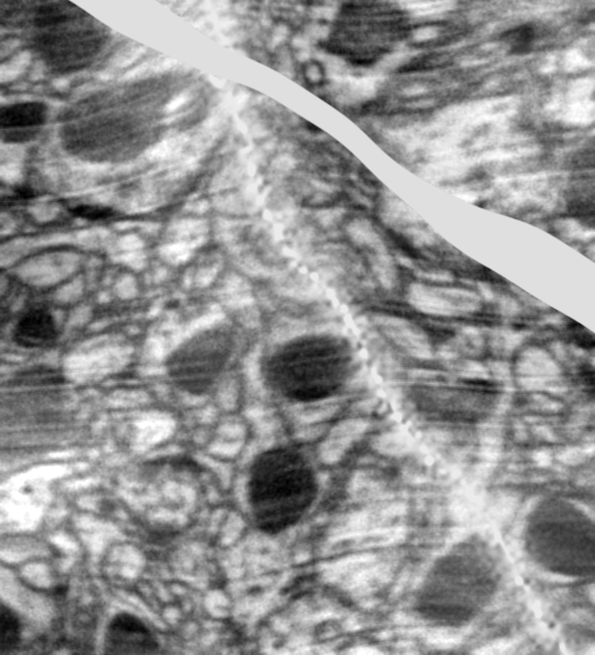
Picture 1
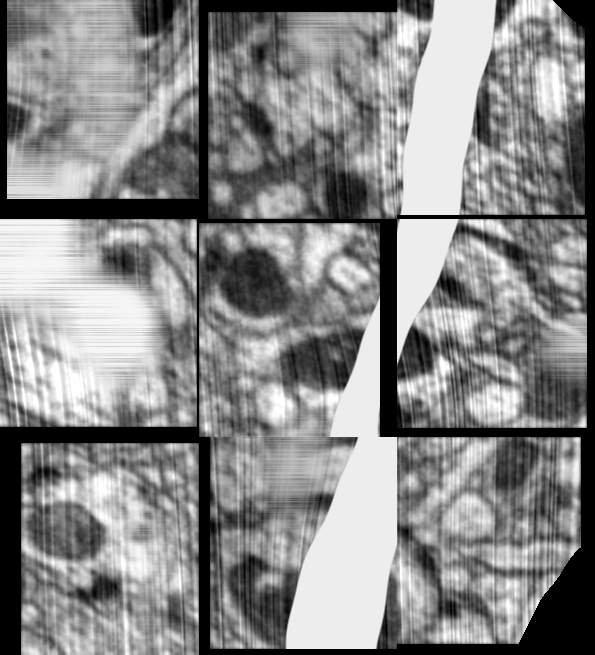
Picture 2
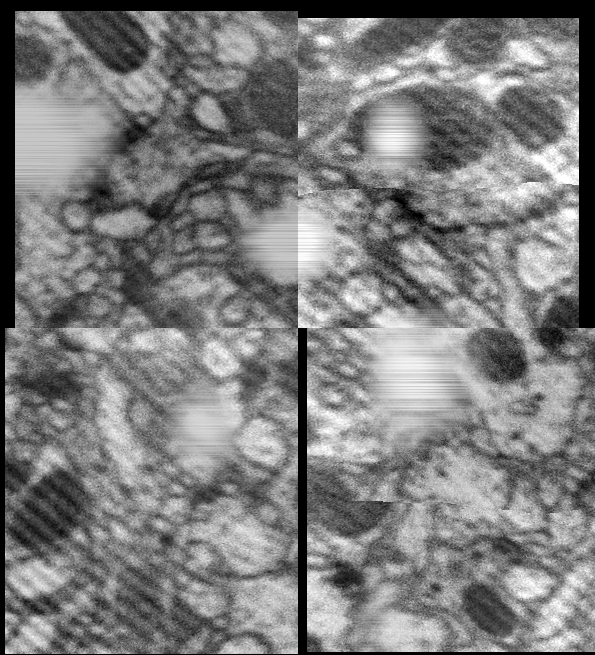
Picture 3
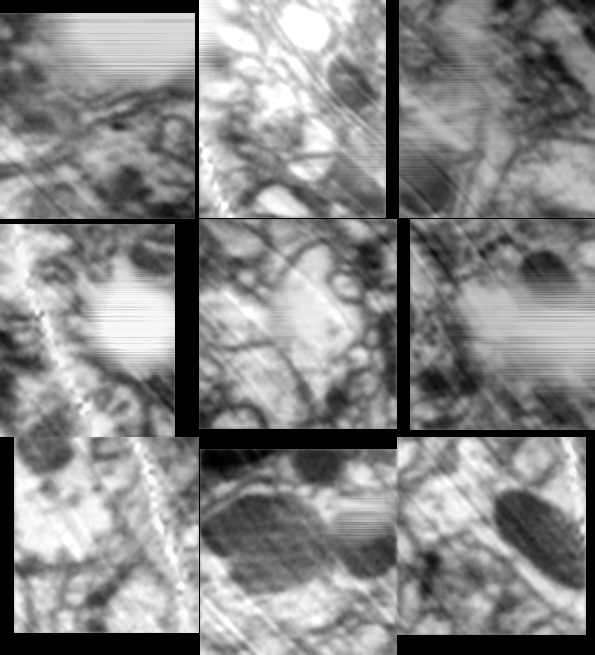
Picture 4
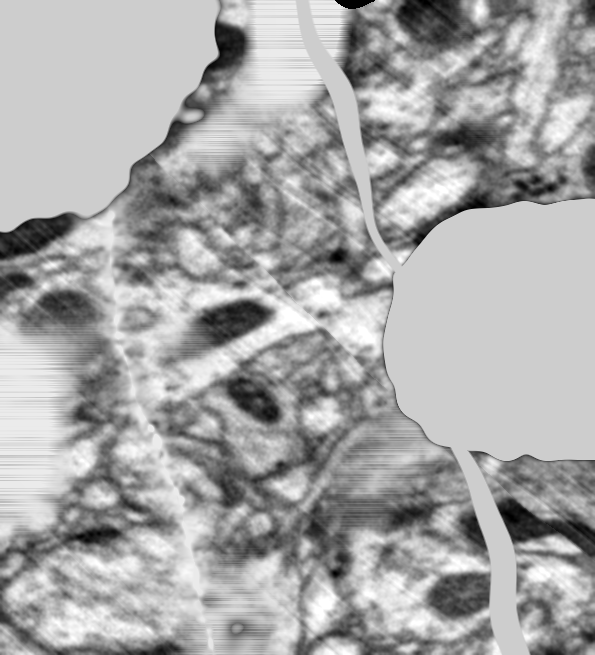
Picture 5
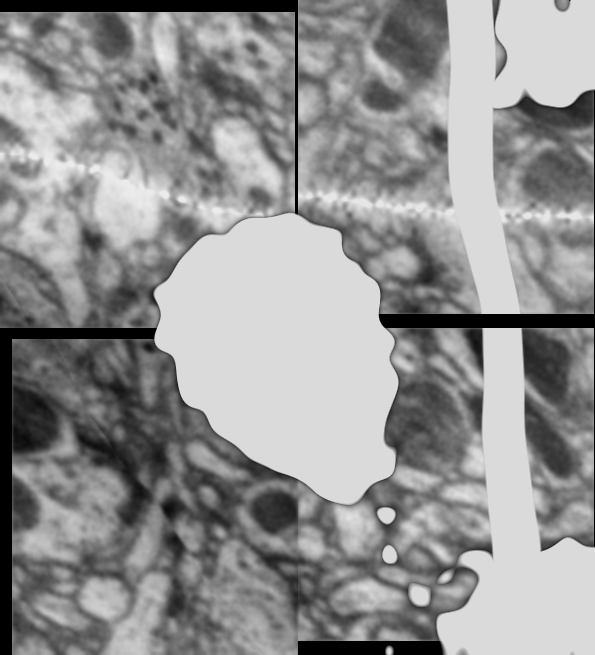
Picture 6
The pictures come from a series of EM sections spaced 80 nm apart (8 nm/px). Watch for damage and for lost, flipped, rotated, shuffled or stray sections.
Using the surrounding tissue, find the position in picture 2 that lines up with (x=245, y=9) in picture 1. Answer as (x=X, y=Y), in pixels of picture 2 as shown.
(x=193, y=642)

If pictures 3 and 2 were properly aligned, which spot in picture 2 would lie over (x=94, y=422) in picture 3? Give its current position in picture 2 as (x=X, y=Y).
(x=151, y=91)

